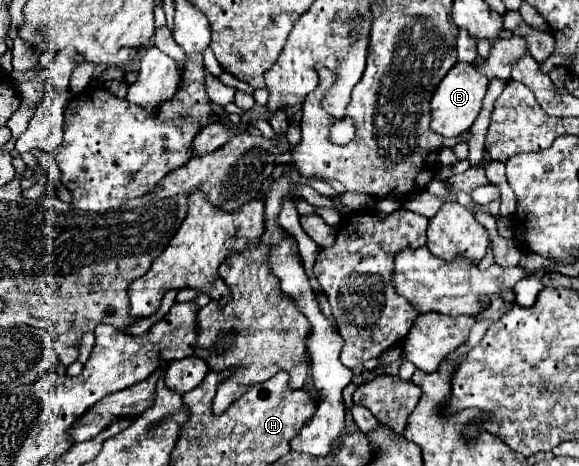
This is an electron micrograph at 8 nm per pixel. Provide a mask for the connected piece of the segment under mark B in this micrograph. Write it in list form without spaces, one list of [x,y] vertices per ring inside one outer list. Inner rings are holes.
[[[458,62],[450,72],[448,72],[448,78],[444,78],[444,82],[440,82],[440,86],[436,88],[436,94],[432,96],[432,130],[440,136],[460,136],[464,130],[468,130],[480,110],[482,110],[482,100],[486,96],[486,90],[488,90],[488,78],[478,72],[478,68],[474,64],[464,64],[464,62]]]

